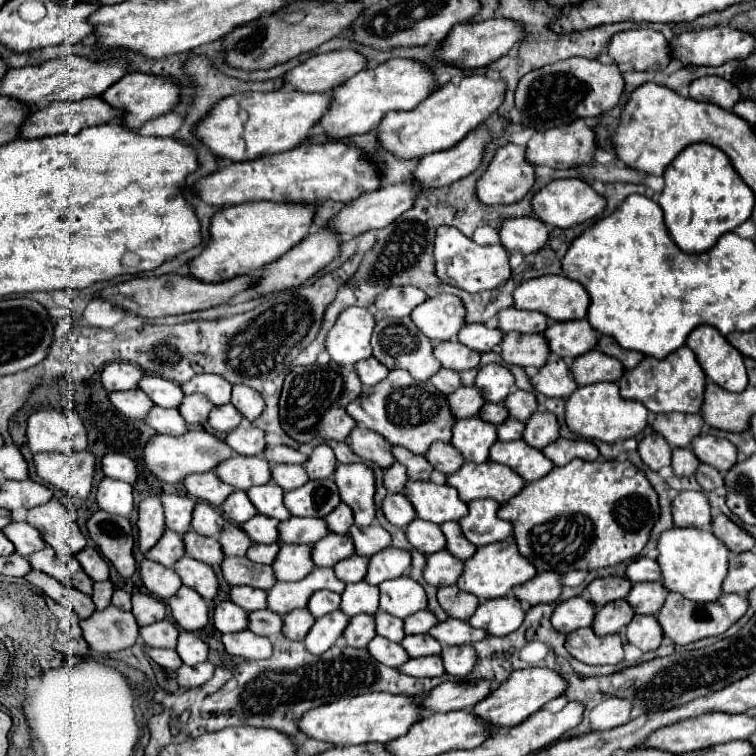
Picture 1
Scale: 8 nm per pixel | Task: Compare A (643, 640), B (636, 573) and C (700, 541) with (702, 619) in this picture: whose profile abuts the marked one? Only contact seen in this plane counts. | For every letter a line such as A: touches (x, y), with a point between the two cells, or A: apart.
A: touches (660, 626)
B: apart
C: touches (694, 600)

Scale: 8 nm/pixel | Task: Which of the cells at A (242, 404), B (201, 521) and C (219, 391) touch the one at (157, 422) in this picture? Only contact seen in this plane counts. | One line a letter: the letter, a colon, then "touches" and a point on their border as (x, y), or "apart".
A: apart
B: apart
C: apart

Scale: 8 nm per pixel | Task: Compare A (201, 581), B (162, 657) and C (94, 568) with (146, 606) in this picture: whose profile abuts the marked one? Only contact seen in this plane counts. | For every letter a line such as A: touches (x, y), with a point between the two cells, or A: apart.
A: apart
B: apart
C: apart

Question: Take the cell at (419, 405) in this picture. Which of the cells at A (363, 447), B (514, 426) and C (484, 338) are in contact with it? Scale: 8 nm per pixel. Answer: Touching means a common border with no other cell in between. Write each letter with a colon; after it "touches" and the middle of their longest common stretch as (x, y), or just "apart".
A: touches (376, 432)
B: apart
C: apart

